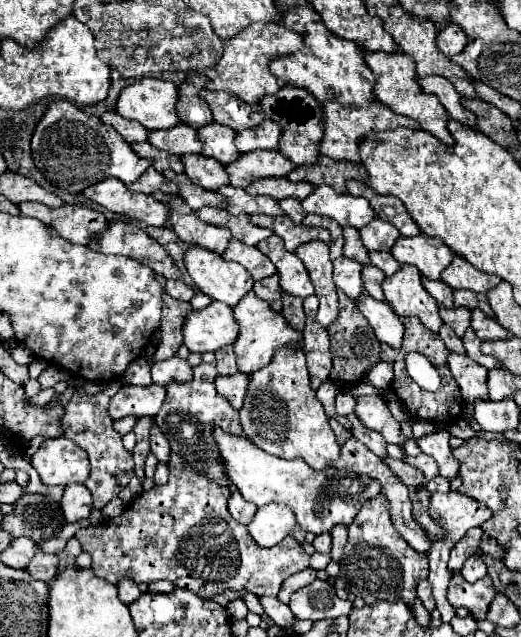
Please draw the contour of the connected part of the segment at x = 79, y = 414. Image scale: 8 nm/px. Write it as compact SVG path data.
M104 389L96 395L86 395L82 391L76 391L72 399L66 405L64 415L64 435L78 443L90 457L90 477L86 479L86 487L90 489L94 497L94 507L102 509L108 501L118 497L118 493L130 483L134 477L134 457L130 451L122 445L122 435L114 431L112 419L108 415L108 401L118 389Z

